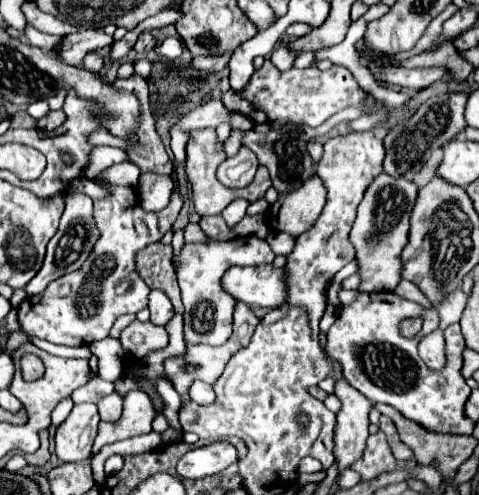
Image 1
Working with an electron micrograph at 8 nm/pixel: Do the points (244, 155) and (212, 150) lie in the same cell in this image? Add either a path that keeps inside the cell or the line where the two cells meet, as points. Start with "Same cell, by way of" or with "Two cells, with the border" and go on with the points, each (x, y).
Two cells, with the border (226, 157), (224, 162), (217, 168), (216, 175), (224, 186), (235, 188), (236, 190), (246, 188), (253, 182), (260, 165)

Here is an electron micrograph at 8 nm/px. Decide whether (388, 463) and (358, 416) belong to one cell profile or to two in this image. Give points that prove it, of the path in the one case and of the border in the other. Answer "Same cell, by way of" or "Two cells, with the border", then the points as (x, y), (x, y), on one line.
Two cells, with the border (350, 469), (351, 464), (354, 464), (363, 455), (363, 450), (365, 449), (367, 438), (370, 435)

